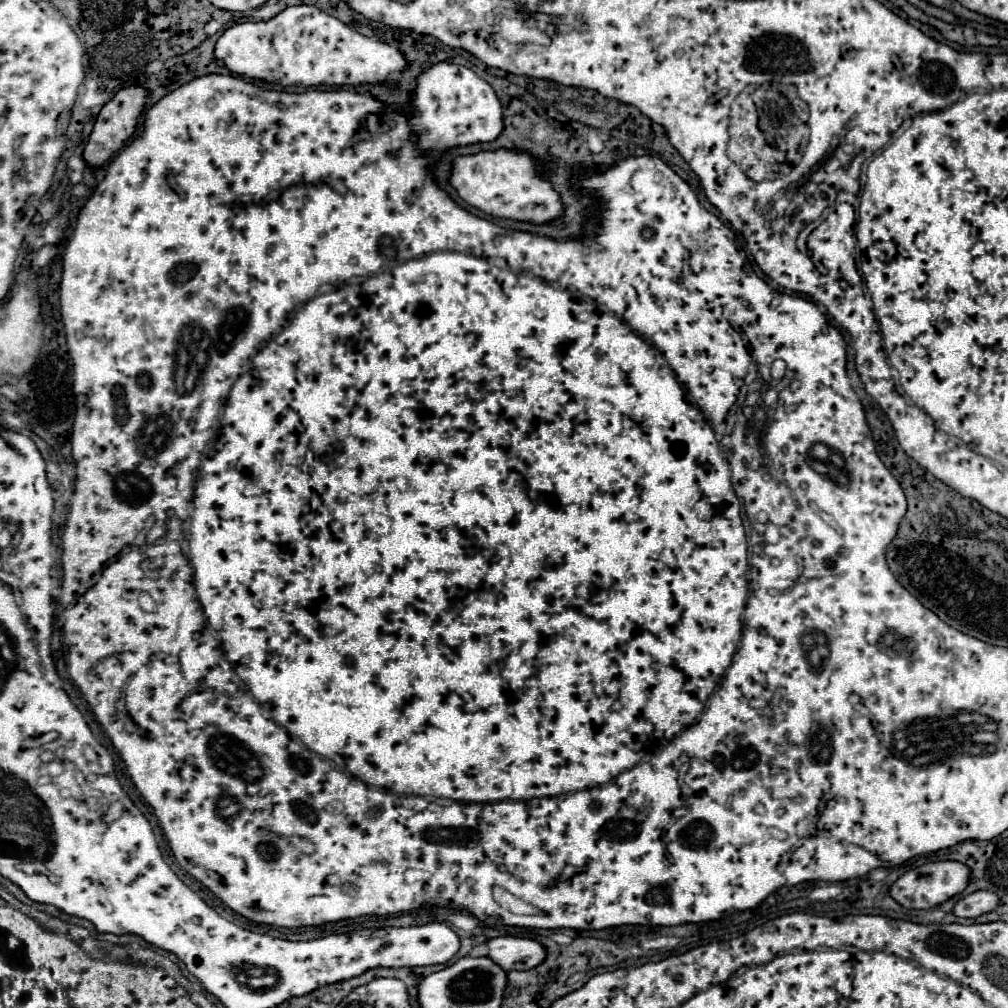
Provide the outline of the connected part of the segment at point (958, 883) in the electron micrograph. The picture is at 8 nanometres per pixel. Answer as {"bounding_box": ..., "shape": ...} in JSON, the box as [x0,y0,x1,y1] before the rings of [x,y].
{"bounding_box":[890,861,970,909],"shape":[[[934,861],[906,871],[892,887],[890,895],[906,909],[932,909],[962,893],[970,883],[970,867],[958,861]]]}

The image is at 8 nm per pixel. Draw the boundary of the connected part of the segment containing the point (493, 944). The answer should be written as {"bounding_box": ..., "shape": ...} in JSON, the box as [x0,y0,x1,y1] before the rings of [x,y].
{"bounding_box":[488,936,546,971],"shape":[[[503,936],[488,941],[490,959],[506,971],[524,971],[540,965],[546,959],[546,947],[534,939]]]}

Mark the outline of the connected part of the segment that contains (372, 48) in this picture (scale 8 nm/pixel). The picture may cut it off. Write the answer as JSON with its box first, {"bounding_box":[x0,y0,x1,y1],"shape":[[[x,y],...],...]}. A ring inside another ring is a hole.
{"bounding_box":[214,5,408,87],"shape":[[[298,5],[298,7],[286,7],[282,13],[278,13],[270,21],[258,21],[258,23],[238,23],[228,27],[220,39],[216,41],[214,57],[224,63],[224,67],[234,75],[244,75],[250,79],[262,79],[270,83],[278,83],[282,87],[288,85],[304,85],[304,87],[316,87],[316,85],[378,85],[388,83],[390,73],[394,71],[406,71],[408,61],[404,55],[384,43],[370,37],[360,35],[340,19],[320,11],[312,5]]]}

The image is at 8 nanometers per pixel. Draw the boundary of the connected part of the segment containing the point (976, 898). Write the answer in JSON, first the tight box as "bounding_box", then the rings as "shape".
{"bounding_box":[954,891,1000,917],"shape":[[[976,891],[954,905],[954,915],[978,917],[982,913],[994,911],[998,905],[1000,905],[1000,897],[994,891]]]}

